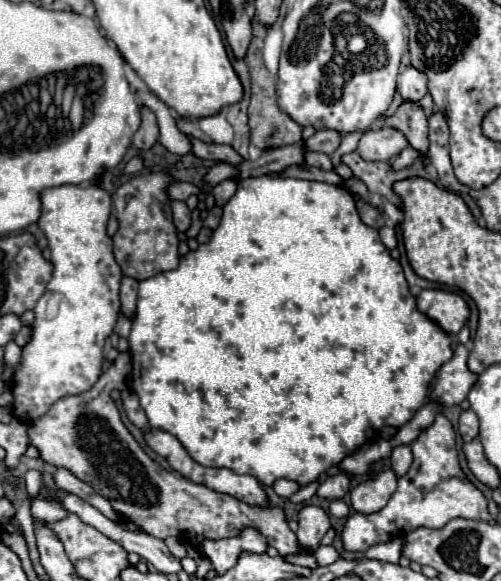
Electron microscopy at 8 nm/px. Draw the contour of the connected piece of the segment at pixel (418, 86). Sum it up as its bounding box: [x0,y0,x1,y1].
[398,66,426,102]

